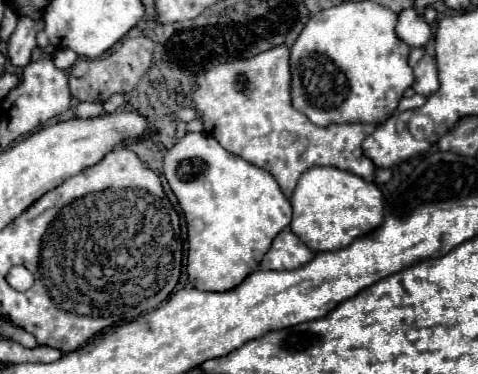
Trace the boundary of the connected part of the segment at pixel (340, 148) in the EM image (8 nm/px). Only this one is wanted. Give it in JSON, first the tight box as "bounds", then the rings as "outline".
{"bounds":[189,45,377,197],"outline":[[[277,45],[277,49],[267,49],[265,53],[257,53],[257,57],[227,61],[199,73],[189,99],[199,121],[205,125],[205,133],[231,153],[269,171],[285,197],[291,197],[301,173],[319,165],[347,169],[365,181],[373,181],[375,165],[361,153],[361,141],[373,133],[377,125],[333,123],[329,127],[317,127],[293,109],[287,45]]]}

